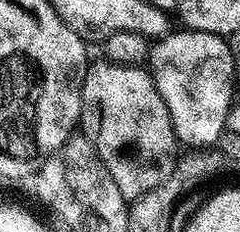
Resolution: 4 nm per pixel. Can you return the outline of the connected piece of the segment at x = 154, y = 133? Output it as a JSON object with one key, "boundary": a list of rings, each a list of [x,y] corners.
{"boundary":[[[100,60],[90,64],[85,76],[79,129],[95,147],[111,179],[115,179],[115,187],[119,187],[126,202],[132,203],[169,178],[179,160],[179,142],[152,73],[135,65]]]}

